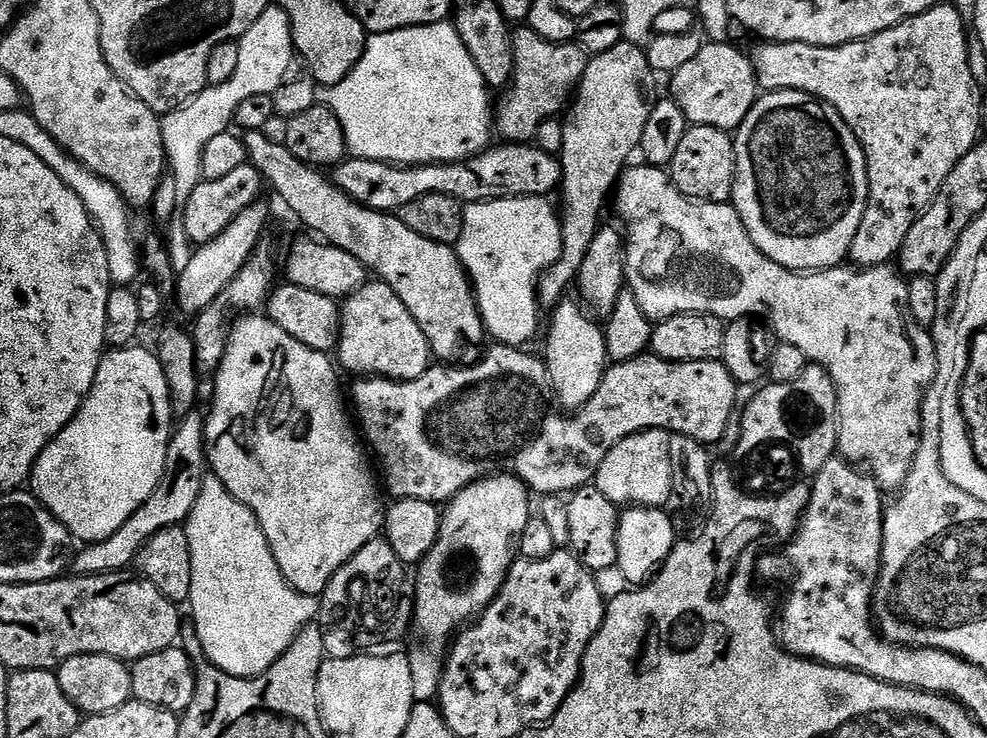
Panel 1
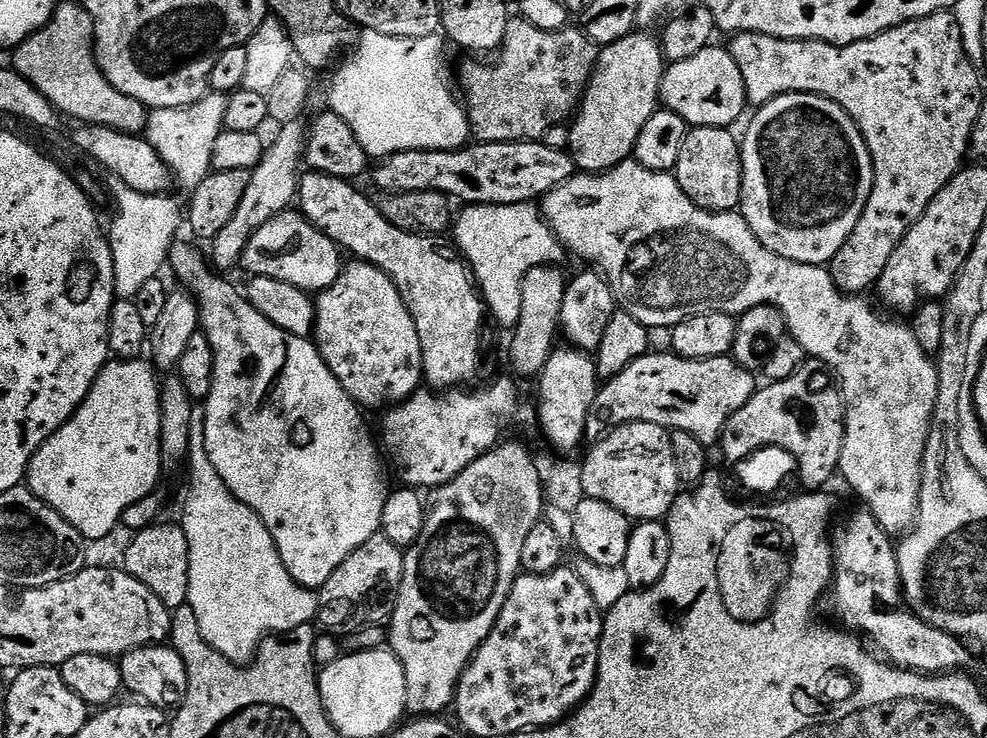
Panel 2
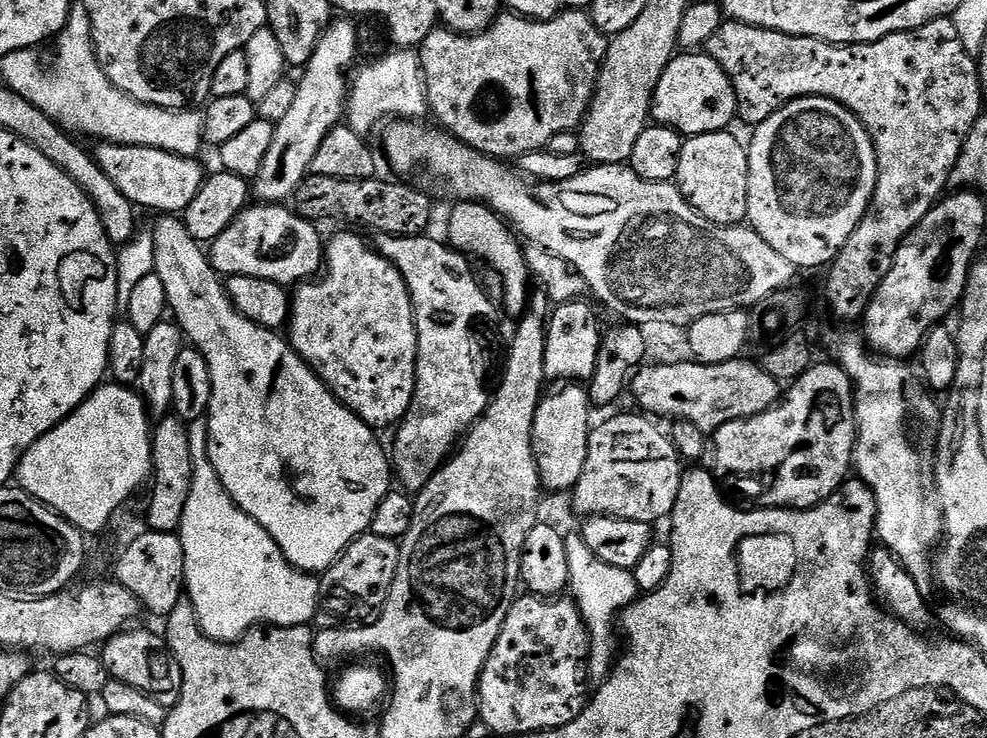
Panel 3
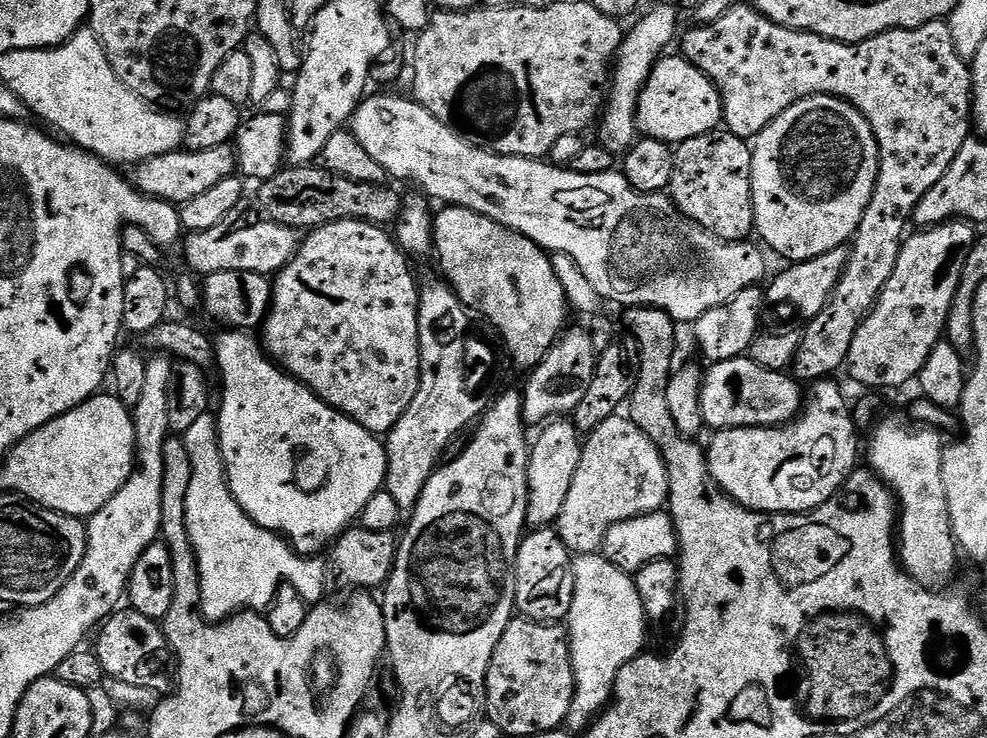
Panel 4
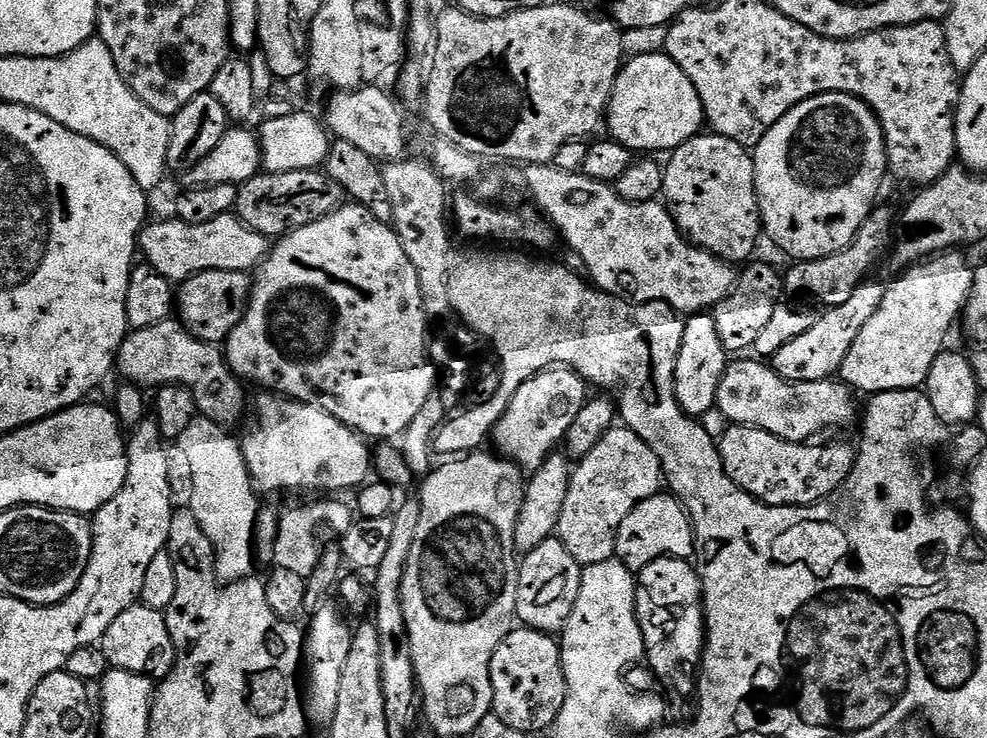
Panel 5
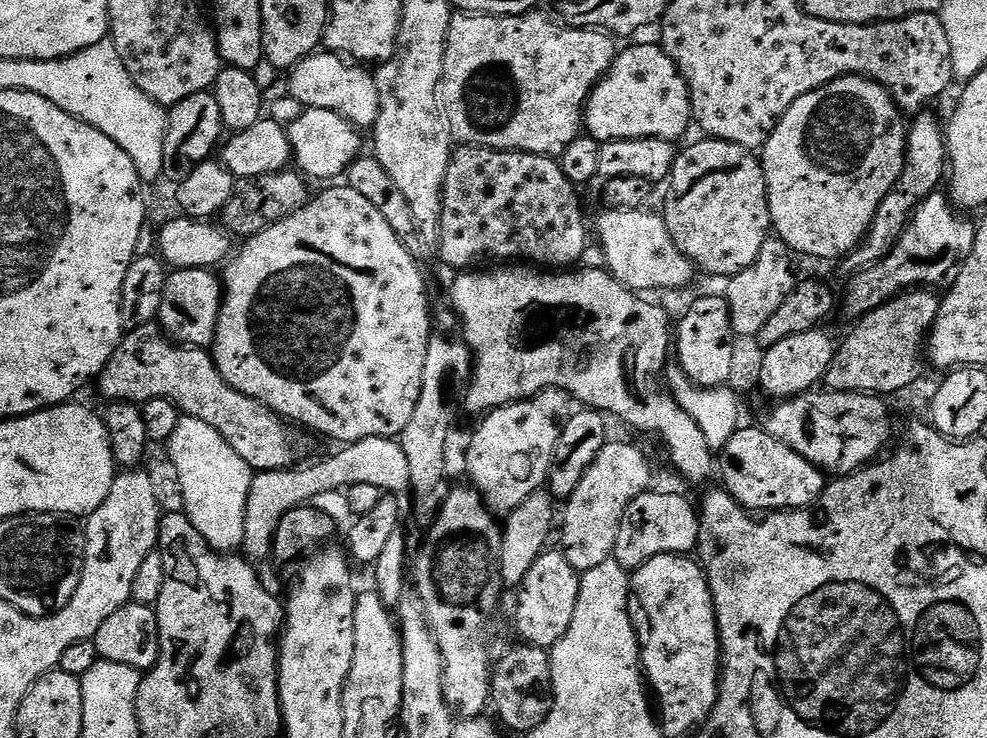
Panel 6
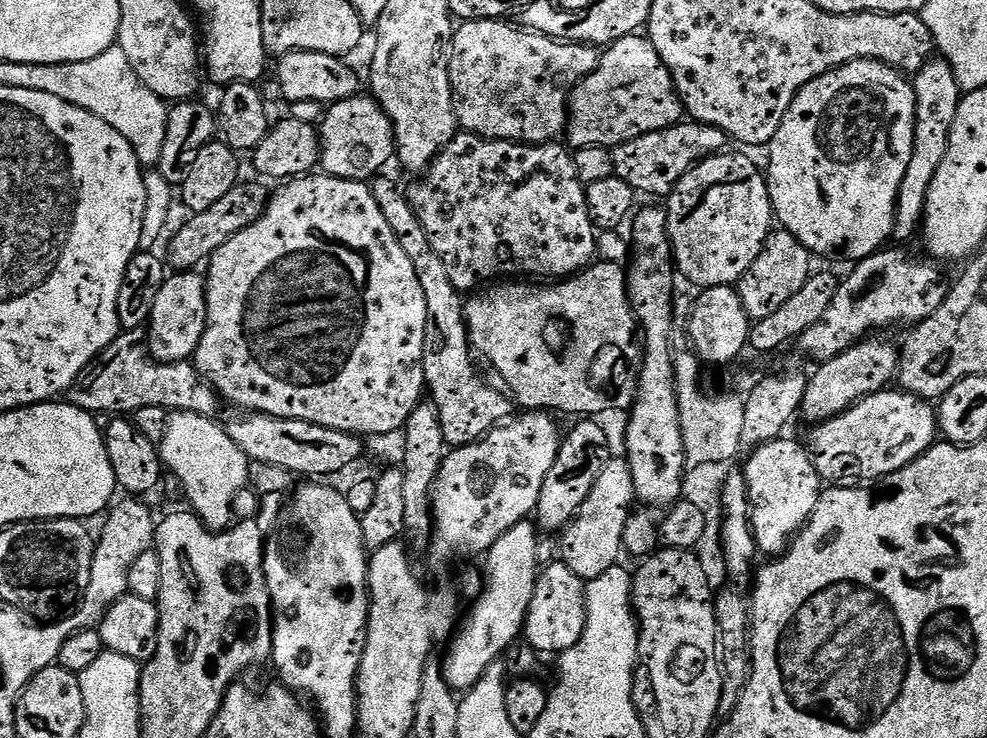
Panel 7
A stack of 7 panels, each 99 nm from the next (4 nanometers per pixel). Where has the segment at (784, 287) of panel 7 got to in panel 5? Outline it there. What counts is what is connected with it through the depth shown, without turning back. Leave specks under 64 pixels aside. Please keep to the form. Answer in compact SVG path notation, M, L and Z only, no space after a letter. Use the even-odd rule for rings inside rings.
M752 262L739 273L736 286L732 289L732 292L723 302L716 305L714 309L714 315L716 317L716 325L718 326L718 338L722 338L722 346L730 354L736 354L736 352L742 352L738 354L744 354L747 350L755 349L758 342L758 334L762 334L762 329L770 323L771 316L774 315L774 310L781 303L780 296L785 295L784 290L784 276L782 272L779 272L772 264L756 264Z

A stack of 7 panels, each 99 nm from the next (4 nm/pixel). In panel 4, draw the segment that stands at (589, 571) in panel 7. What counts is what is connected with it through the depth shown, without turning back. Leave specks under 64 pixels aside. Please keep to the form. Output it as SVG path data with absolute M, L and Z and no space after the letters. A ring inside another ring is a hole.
M617 414L587 433L580 449L578 474L574 474L574 482L570 482L570 494L566 494L566 503L562 506L562 514L557 518L554 528L560 533L569 552L591 556L603 549L610 526L626 522L630 518L638 518L642 514L659 512L667 502L668 471L659 446L627 415Z

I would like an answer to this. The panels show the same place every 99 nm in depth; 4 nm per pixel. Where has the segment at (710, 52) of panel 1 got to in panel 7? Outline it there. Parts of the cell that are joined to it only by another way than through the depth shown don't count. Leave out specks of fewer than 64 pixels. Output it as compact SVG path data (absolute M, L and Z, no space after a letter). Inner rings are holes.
M633 34L607 45L596 64L596 69L586 79L581 80L572 92L568 101L567 143L573 149L598 146L611 150L642 134L669 128L671 124L679 124L681 120L682 105L674 82L670 78L670 70L666 70L662 58L658 58L658 50L654 50L647 35Z

